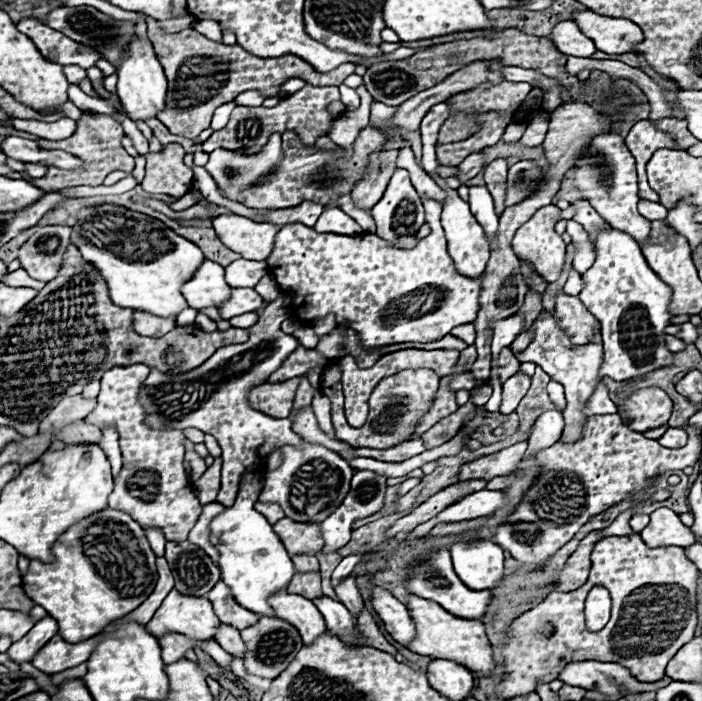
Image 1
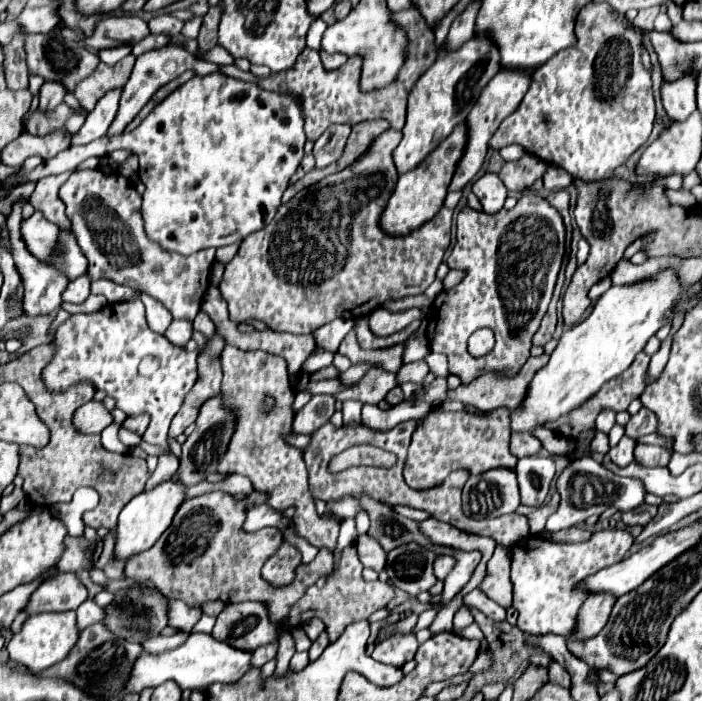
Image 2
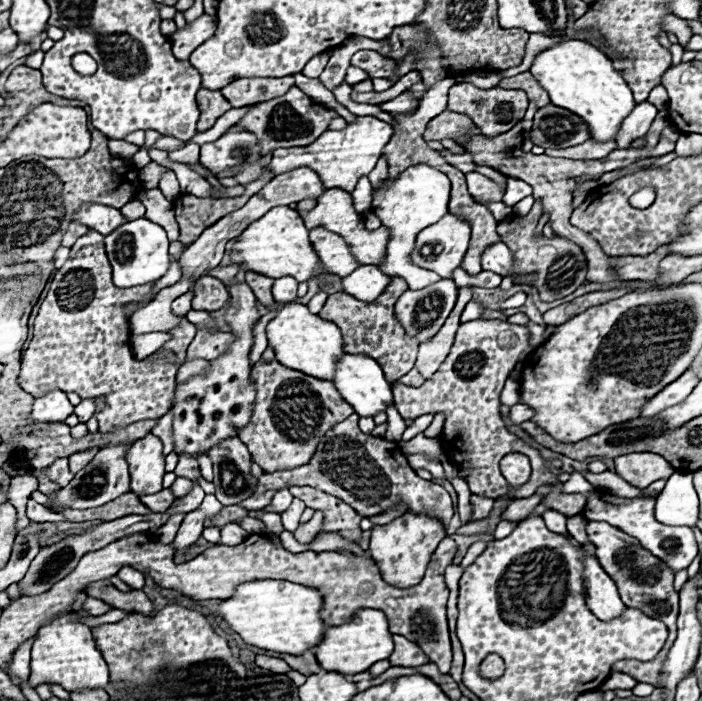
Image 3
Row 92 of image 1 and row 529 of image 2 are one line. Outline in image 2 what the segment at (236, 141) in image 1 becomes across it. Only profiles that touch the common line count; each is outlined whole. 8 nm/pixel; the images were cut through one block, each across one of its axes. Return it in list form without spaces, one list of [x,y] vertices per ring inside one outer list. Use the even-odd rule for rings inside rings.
[[[226,346],[222,352],[222,370],[224,370],[222,392],[224,396],[228,396],[230,402],[238,406],[236,410],[238,424],[230,448],[222,462],[218,464],[218,474],[222,476],[242,474],[250,478],[254,492],[268,494],[266,504],[278,512],[296,508],[296,514],[292,516],[296,536],[306,538],[316,548],[326,548],[334,552],[340,524],[324,520],[316,514],[316,504],[308,490],[308,470],[302,460],[302,450],[292,448],[282,440],[282,434],[292,432],[294,418],[294,412],[290,408],[294,400],[294,386],[288,376],[284,360],[266,352],[242,352],[234,346]],[[268,396],[274,398],[276,408],[270,414],[264,414],[262,408]]]

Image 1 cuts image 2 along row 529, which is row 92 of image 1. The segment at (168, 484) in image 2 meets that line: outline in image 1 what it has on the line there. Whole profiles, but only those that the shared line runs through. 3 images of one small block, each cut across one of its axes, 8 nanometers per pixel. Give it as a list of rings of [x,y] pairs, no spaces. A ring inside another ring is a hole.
[[[132,40],[126,58],[120,62],[118,70],[118,98],[122,102],[124,112],[132,118],[132,120],[150,120],[156,118],[158,112],[162,112],[166,108],[166,90],[168,90],[168,80],[164,76],[164,70],[154,54],[154,48],[150,42],[146,40]]]

